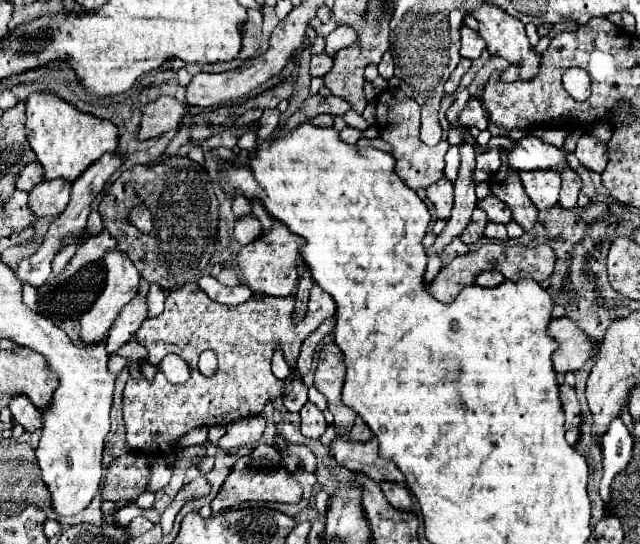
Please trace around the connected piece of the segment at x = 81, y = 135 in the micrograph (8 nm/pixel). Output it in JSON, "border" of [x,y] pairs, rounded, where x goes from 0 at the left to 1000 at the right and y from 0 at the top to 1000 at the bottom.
{"border":[[[75,165],[53,169],[41,184],[41,246],[59,298],[69,305],[72,331],[103,327],[113,335],[159,283],[181,276],[184,265],[184,239],[175,224],[134,210]]]}

